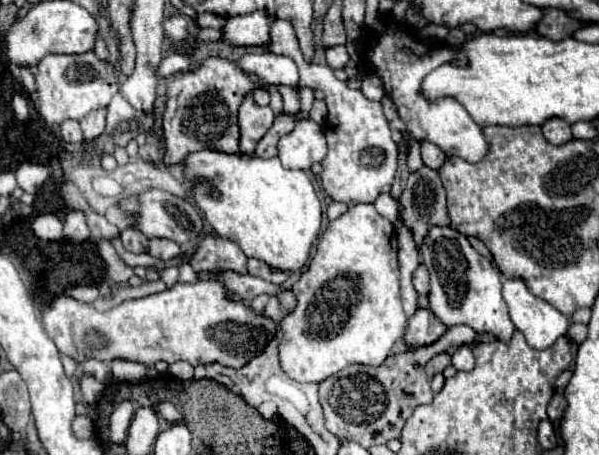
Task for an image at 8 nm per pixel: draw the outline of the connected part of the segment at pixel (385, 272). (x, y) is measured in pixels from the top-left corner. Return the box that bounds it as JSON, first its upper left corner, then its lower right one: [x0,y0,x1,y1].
[278,204,408,384]

